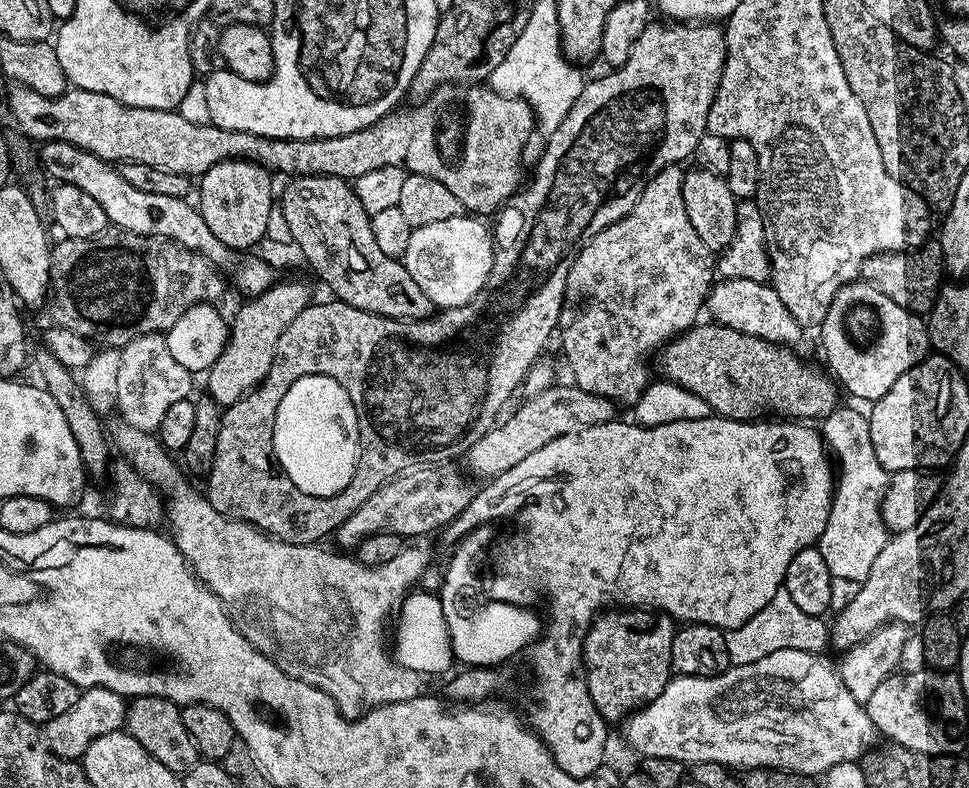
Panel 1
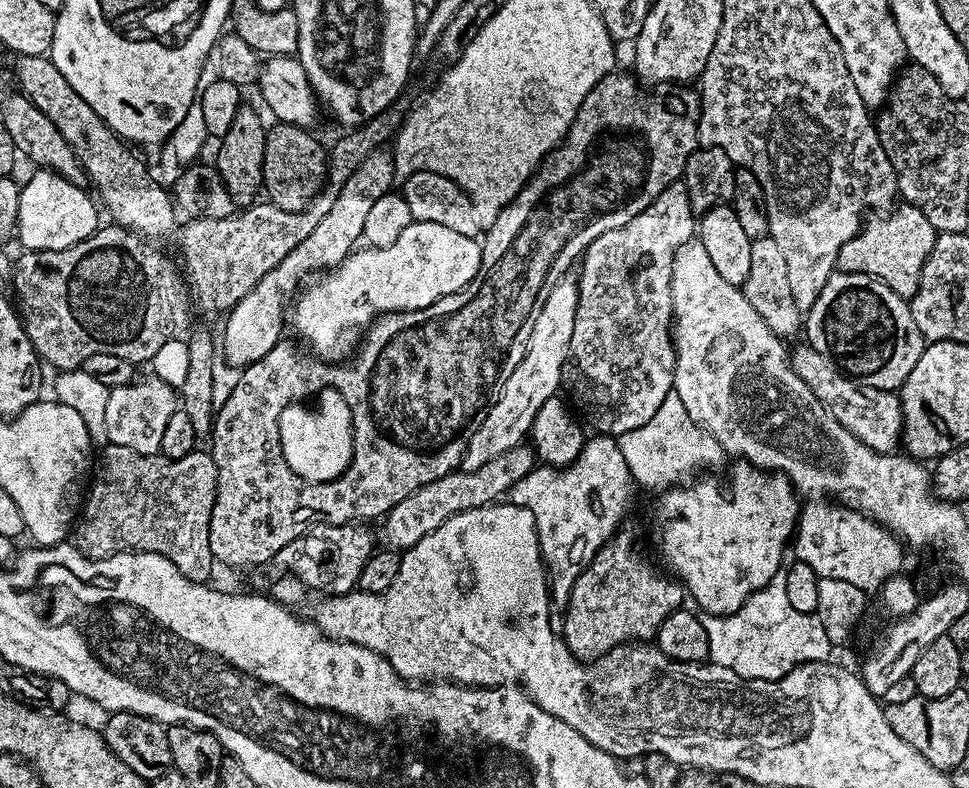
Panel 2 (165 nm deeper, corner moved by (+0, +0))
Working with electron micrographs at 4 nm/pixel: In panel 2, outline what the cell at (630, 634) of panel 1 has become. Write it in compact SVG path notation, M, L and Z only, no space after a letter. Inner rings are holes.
M617 530L612 535L611 540L607 540L602 547L596 552L596 556L586 567L584 572L578 574L578 578L574 582L574 586L570 590L570 594L566 597L566 604L568 609L564 612L564 628L562 627L562 635L570 651L576 655L576 657L585 662L599 661L601 656L605 656L610 648L617 648L619 644L627 644L629 642L648 642L655 637L658 626L662 626L662 622L666 622L666 618L671 612L676 612L680 608L685 607L686 604L686 589L679 579L673 578L671 575L663 576L638 549L635 548L636 536L632 532L624 532L625 530Z

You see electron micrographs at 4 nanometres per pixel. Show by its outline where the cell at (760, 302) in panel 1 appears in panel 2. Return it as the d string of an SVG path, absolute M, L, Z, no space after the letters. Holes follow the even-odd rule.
M804 342L801 348L792 348L790 359L792 369L810 386L814 398L838 418L854 438L858 438L866 446L870 446L881 454L892 454L901 447L902 433L904 431L904 415L900 409L900 398L896 392L878 390L874 386L861 384L859 380L852 379L847 372L840 371L827 356L823 356L812 345Z

